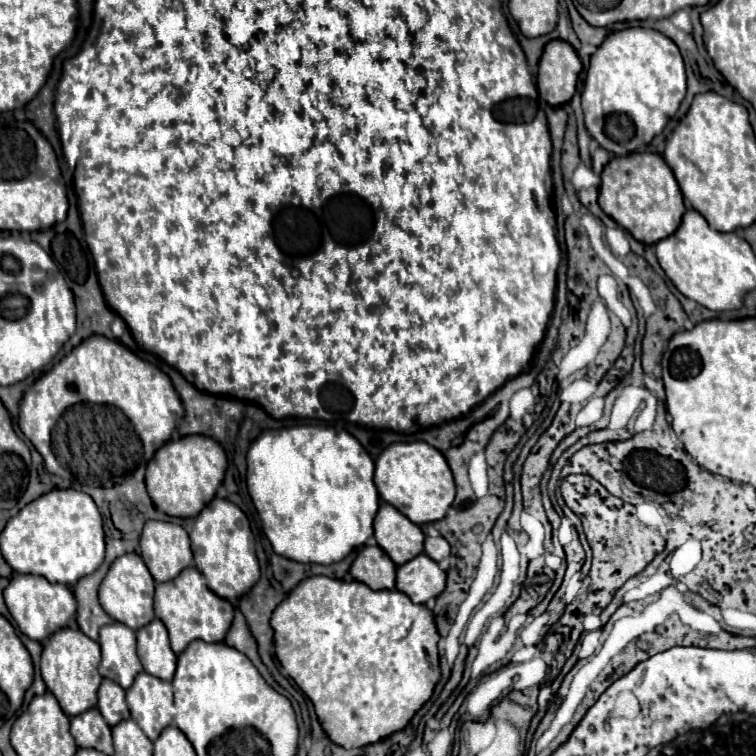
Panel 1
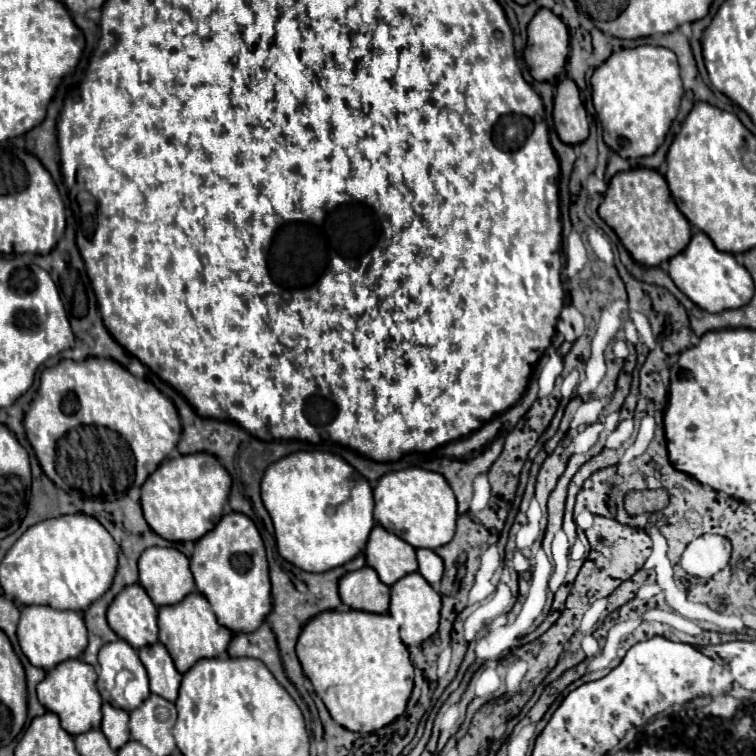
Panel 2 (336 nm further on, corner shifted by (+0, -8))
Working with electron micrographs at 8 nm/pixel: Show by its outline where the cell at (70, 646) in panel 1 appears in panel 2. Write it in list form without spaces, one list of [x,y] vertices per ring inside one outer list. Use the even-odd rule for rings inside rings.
[[[66,660],[52,668],[46,678],[38,684],[38,700],[40,704],[58,714],[62,728],[70,736],[78,736],[80,732],[88,732],[92,728],[100,728],[102,722],[102,698],[96,690],[96,672],[90,664],[80,660]]]

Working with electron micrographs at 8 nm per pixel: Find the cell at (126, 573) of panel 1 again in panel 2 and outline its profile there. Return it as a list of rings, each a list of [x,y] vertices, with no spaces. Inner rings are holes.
[[[140,584],[126,586],[108,608],[110,628],[132,648],[158,642],[158,608]]]

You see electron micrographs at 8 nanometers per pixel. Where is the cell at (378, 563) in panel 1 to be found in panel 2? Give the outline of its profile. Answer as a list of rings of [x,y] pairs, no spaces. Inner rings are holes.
[[[364,566],[360,570],[348,572],[340,580],[340,600],[352,608],[372,614],[386,614],[390,602],[390,588],[380,582],[378,574]]]

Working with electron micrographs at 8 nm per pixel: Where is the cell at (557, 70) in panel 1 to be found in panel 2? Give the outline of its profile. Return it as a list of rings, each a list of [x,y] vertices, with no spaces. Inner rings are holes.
[[[570,78],[558,84],[554,96],[554,124],[564,144],[576,146],[588,138],[588,116],[578,86]]]

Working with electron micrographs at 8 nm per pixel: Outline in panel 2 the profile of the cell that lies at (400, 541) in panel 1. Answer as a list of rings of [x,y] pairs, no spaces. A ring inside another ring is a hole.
[[[374,526],[366,544],[366,566],[376,570],[386,586],[392,586],[396,580],[418,570],[416,550],[382,526]]]

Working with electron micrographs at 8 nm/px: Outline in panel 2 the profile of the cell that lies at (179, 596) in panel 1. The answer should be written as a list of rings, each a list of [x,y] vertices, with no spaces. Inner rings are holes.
[[[198,592],[188,594],[178,604],[162,606],[158,610],[158,626],[160,626],[160,642],[168,648],[168,654],[172,656],[176,670],[180,674],[184,674],[188,668],[192,668],[192,664],[196,664],[202,658],[216,658],[224,654],[232,640],[232,632],[218,624],[216,614],[212,612],[208,600]]]

